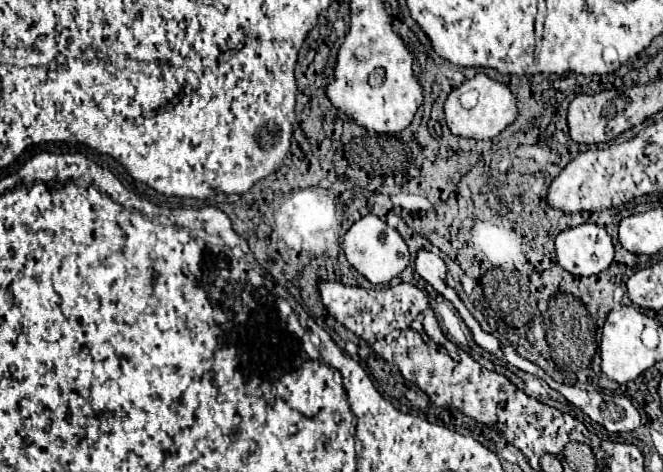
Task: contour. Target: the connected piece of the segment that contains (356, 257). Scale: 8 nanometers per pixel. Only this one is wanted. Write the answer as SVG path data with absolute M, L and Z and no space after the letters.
M365 215L357 223L353 223L353 227L343 237L343 251L345 251L349 265L353 265L373 285L389 283L391 279L401 275L401 271L409 263L409 249L405 241L401 239L401 235L395 229L389 229L375 215Z

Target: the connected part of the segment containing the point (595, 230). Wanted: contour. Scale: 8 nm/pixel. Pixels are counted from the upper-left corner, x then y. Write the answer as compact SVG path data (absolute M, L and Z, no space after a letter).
M595 223L561 231L555 251L557 263L573 275L597 275L611 265L615 255L611 237Z

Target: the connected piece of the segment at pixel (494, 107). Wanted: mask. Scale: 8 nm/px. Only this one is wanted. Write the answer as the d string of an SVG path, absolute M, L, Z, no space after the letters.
M477 73L473 79L469 79L465 83L467 83L467 89L479 91L479 101L473 109L463 109L457 99L459 93L457 91L449 93L449 97L445 101L445 121L447 121L447 127L453 135L471 137L471 139L491 139L491 137L499 135L509 123L515 121L515 117L517 117L515 97L507 85L501 85L483 73Z

